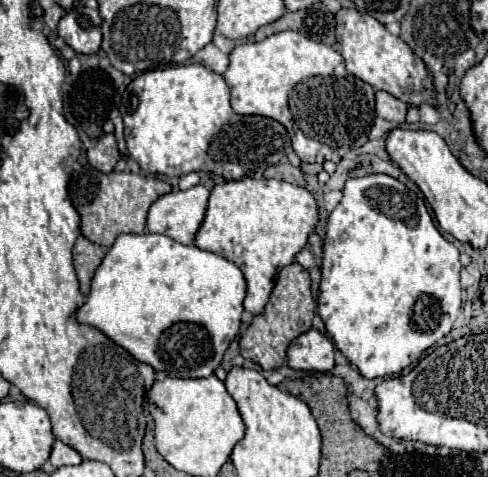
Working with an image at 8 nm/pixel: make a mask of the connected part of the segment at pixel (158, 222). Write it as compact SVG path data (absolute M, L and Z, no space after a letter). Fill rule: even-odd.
M201 184L161 196L147 216L147 230L165 234L181 244L193 244L205 218L209 190Z

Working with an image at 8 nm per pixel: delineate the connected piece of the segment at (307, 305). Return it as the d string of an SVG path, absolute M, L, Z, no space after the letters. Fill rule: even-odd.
M293 262L291 266L283 268L277 274L275 288L271 292L269 304L265 306L263 314L255 316L247 332L241 336L239 346L241 346L241 356L247 360L257 362L263 370L275 370L287 364L287 348L289 344L311 330L311 322L315 316L315 300L311 294L311 278L309 272Z

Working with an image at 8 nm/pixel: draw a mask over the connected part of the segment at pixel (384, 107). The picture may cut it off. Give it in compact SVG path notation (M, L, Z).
M377 92L375 94L377 98L377 114L389 122L395 122L395 124L405 124L405 114L407 114L407 104L405 102L399 102L397 98L393 98L391 94L387 92Z

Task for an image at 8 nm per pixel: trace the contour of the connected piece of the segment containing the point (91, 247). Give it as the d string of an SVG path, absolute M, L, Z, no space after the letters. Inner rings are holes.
M79 236L73 248L73 264L81 282L81 292L87 296L91 290L91 278L95 276L99 264L105 258L105 250L99 244L89 242L85 236Z

